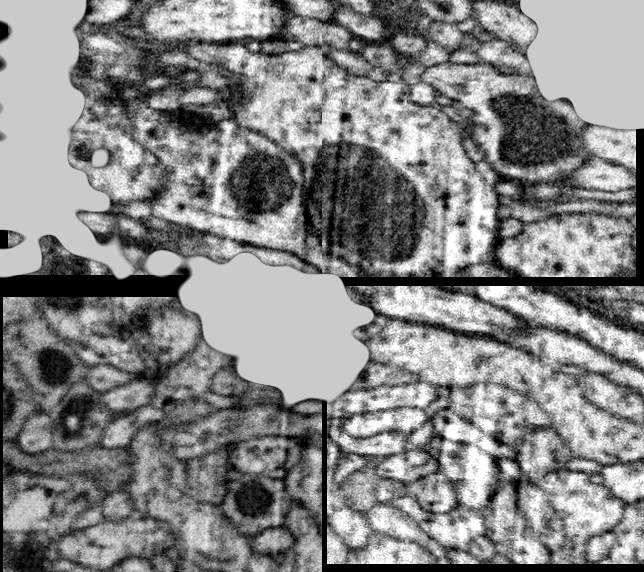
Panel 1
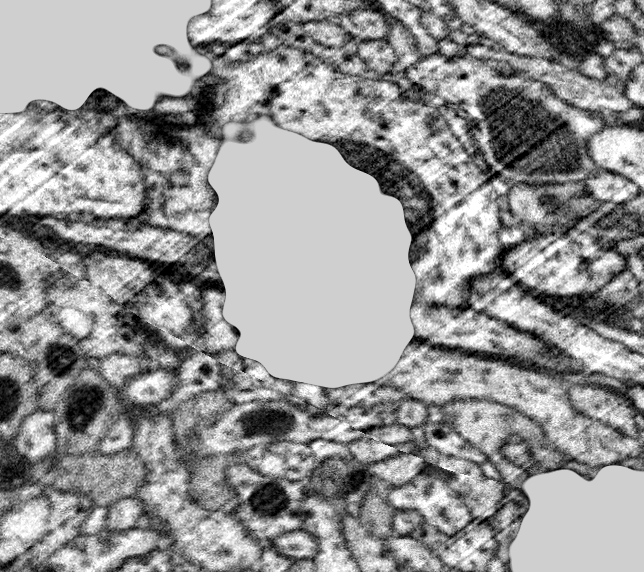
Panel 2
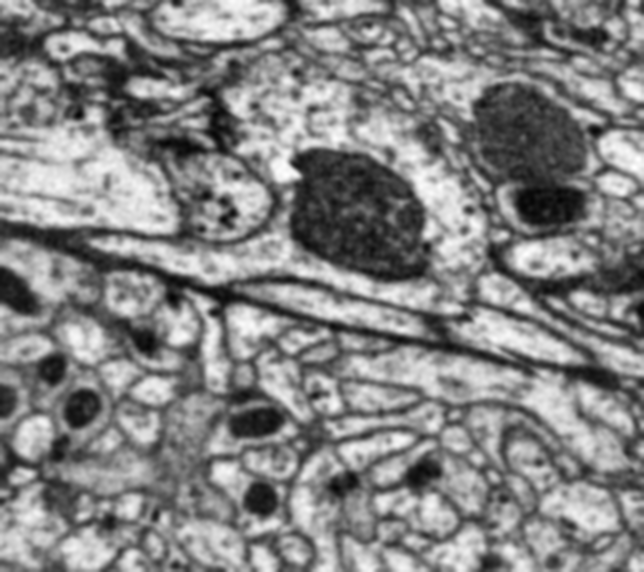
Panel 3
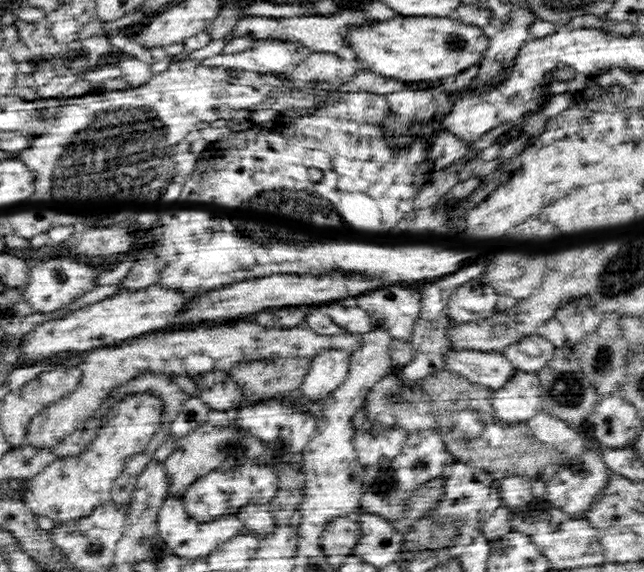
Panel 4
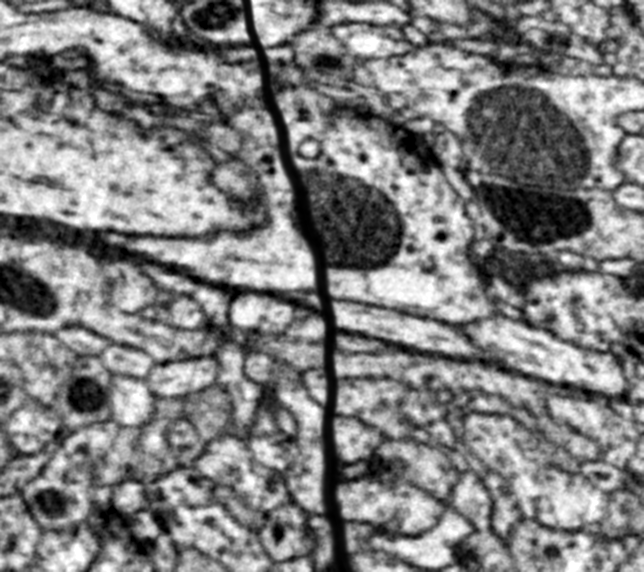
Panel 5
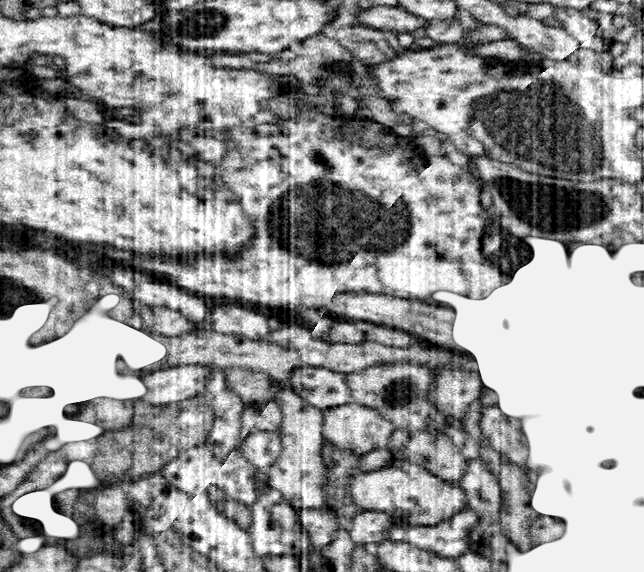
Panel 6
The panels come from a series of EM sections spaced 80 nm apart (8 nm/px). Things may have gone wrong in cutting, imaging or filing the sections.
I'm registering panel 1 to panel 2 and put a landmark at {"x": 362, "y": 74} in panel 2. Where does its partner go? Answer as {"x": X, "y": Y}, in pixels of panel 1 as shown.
{"x": 365, "y": 78}

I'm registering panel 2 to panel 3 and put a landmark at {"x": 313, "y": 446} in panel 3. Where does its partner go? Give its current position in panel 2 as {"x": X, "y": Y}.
{"x": 320, "y": 445}

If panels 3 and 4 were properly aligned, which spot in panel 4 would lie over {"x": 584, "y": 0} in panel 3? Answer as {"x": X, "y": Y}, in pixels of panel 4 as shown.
{"x": 46, "y": 23}

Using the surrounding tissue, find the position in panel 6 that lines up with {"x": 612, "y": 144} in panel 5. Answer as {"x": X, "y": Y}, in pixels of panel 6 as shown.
{"x": 624, "y": 136}

